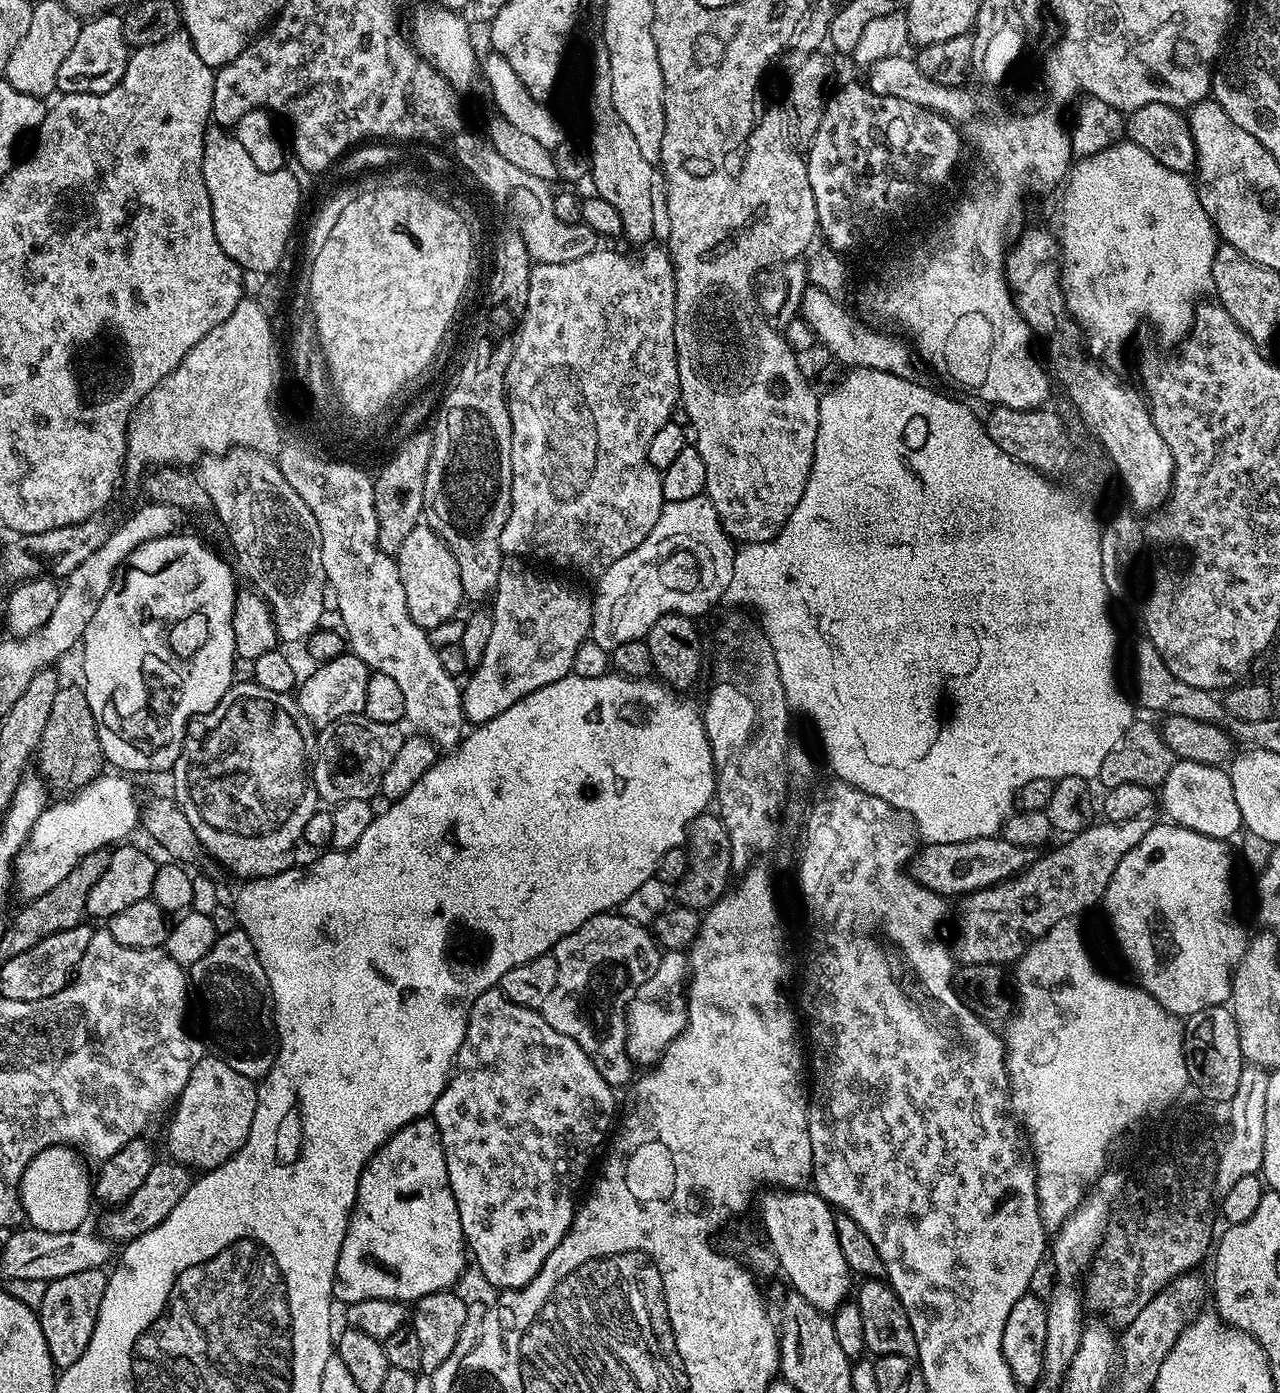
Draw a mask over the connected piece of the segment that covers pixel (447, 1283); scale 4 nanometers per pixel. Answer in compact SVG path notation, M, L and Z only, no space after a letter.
M430 1118L415 1120L398 1129L395 1134L368 1159L367 1166L362 1170L358 1182L358 1194L356 1205L352 1207L352 1216L348 1219L346 1238L342 1242L342 1250L338 1254L338 1266L336 1267L336 1281L332 1287L333 1297L341 1300L341 1305L347 1306L354 1302L366 1302L367 1300L398 1300L401 1302L415 1302L426 1294L446 1292L453 1287L452 1283L464 1272L464 1256L466 1257L466 1245L462 1222L458 1218L458 1206L454 1202L454 1194L450 1190L450 1178L446 1174L446 1154L442 1150L442 1138L438 1134L438 1126Z

